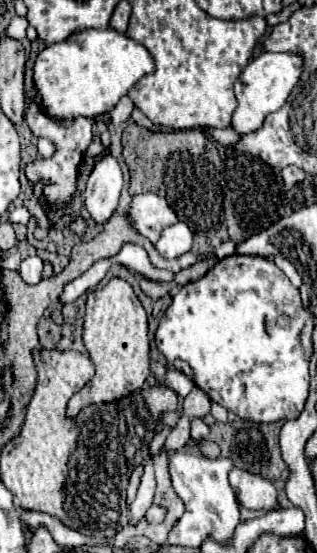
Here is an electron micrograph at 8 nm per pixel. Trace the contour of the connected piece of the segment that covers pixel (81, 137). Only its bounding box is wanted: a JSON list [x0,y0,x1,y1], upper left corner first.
[24,102,92,210]

